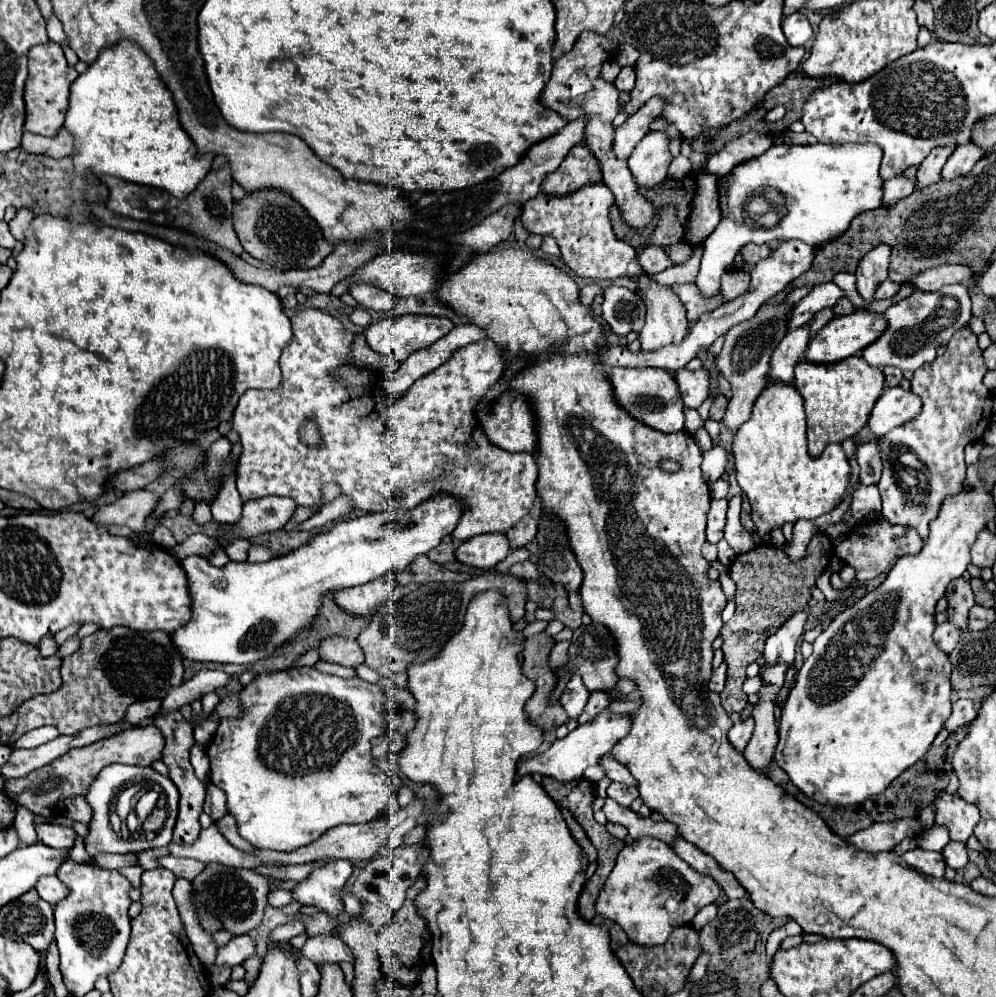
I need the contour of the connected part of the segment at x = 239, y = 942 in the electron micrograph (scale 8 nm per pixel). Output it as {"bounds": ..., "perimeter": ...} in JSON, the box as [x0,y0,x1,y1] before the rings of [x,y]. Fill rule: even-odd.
{"bounds":[217,936,255,966],"perimeter":[[[233,936],[233,940],[229,944],[225,944],[223,948],[217,950],[217,966],[237,966],[243,964],[251,954],[255,954],[255,942],[249,936]]]}

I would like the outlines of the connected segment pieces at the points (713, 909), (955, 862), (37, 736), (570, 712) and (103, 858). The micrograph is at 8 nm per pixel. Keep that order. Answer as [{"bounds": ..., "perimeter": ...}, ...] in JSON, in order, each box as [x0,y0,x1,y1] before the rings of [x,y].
[{"bounds":[691,904,717,930],"perimeter":[[[709,904],[709,906],[701,908],[701,910],[695,914],[695,918],[691,920],[691,926],[697,928],[697,930],[701,930],[707,922],[711,922],[711,920],[715,918],[715,914],[717,914],[717,906],[715,906],[715,904]]]},{"bounds":[943,842,969,870],"perimeter":[[[949,842],[945,848],[943,848],[943,858],[945,858],[945,864],[953,870],[961,870],[965,868],[965,864],[969,862],[969,856],[967,856],[967,846],[965,842]]]},{"bounds":[13,726,59,750],"perimeter":[[[53,726],[35,728],[35,730],[23,734],[23,736],[13,744],[13,748],[15,748],[15,750],[19,750],[19,748],[25,748],[25,750],[29,750],[29,748],[37,748],[37,746],[49,742],[49,740],[55,740],[57,736],[59,736],[59,732],[57,732]]]},{"bounds":[559,676,589,720],"perimeter":[[[571,676],[571,680],[567,682],[567,686],[565,686],[563,694],[561,694],[561,700],[559,700],[563,710],[567,712],[567,716],[577,720],[581,716],[585,704],[587,704],[587,700],[589,700],[589,692],[583,686],[581,678],[579,676]]]},{"bounds":[93,852,137,868],"perimeter":[[[97,852],[93,860],[101,868],[125,868],[125,866],[137,866],[137,854],[109,854],[109,852]]]}]

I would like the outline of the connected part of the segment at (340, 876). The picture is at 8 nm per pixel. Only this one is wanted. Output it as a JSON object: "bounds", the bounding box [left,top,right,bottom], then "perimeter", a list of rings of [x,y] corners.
{"bounds":[291,860,353,918],"perimeter":[[[333,860],[323,868],[313,870],[299,886],[291,892],[293,898],[305,906],[315,906],[327,916],[339,918],[345,914],[341,890],[349,880],[353,868],[347,860]]]}

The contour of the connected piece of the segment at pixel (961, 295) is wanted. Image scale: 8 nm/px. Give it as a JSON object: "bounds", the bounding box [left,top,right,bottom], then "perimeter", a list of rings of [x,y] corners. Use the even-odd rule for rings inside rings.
{"bounds":[861,284,971,370],"perimeter":[[[951,284],[937,292],[913,292],[909,298],[893,304],[885,312],[887,328],[885,332],[867,348],[863,348],[861,356],[877,368],[895,366],[901,370],[917,370],[919,366],[933,362],[937,356],[937,348],[947,344],[953,334],[963,328],[971,320],[971,298],[967,286]],[[917,304],[915,310],[911,306]]]}

